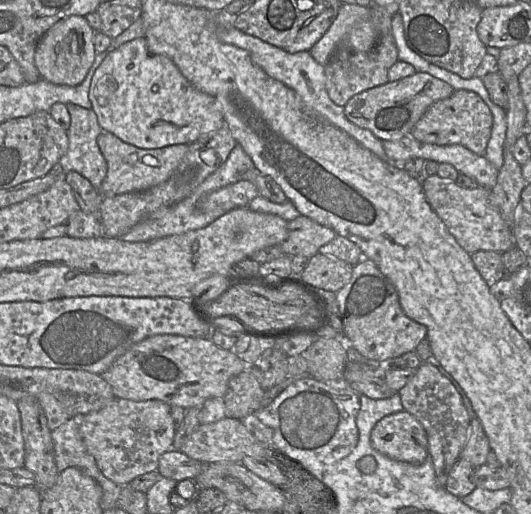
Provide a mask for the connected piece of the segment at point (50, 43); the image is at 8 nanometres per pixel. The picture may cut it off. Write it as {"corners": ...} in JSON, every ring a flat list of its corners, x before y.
{"corners":[[69,16,56,22,37,43,34,62,40,77,57,85,82,83,95,59,94,33,85,17]]}

